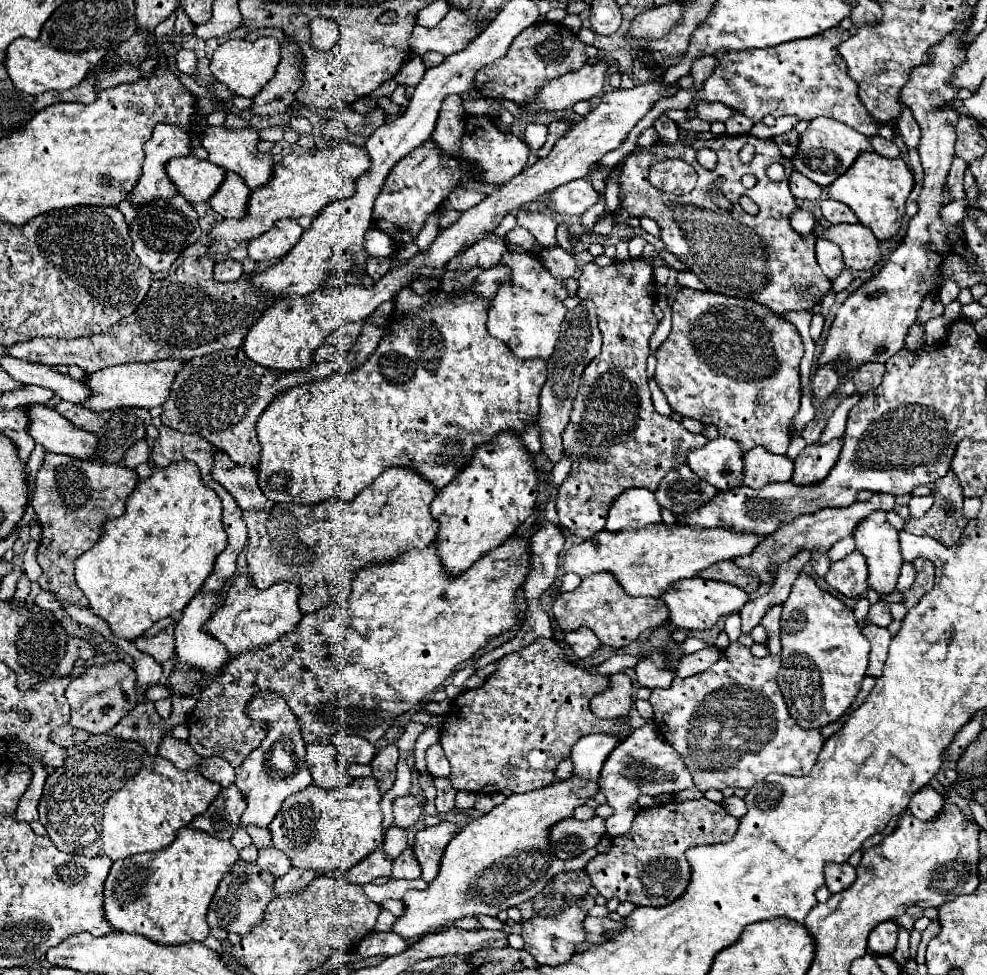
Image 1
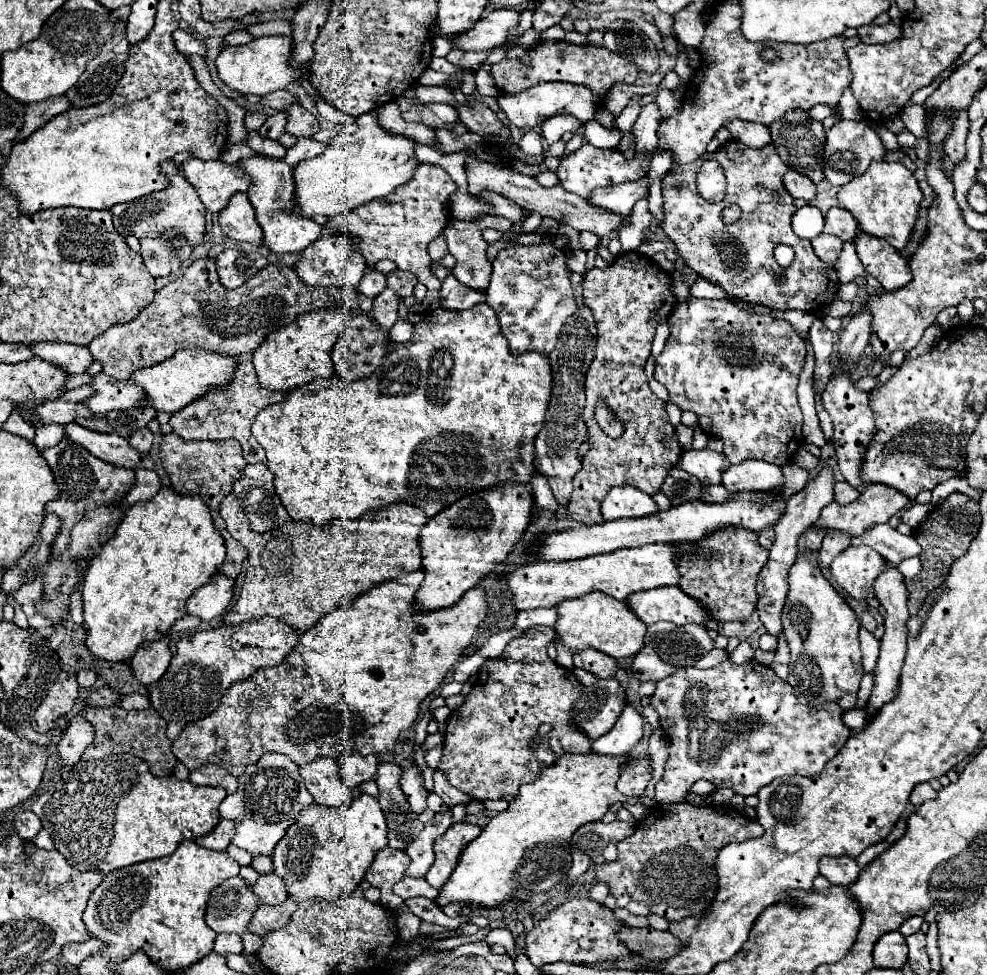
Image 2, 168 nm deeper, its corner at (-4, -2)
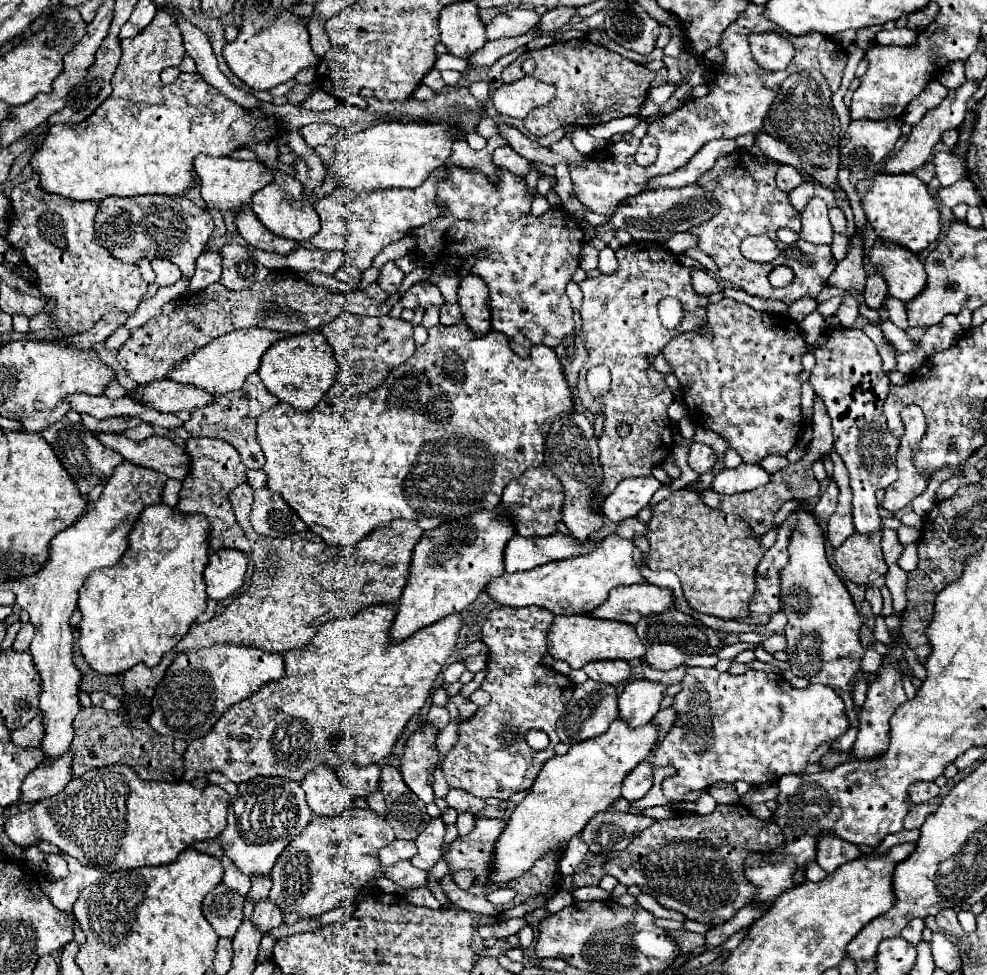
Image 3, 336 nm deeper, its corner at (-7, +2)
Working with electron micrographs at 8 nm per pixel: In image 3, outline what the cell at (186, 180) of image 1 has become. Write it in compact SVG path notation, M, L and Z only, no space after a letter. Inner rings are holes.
M198 155L194 161L196 175L200 179L200 193L202 199L206 201L208 209L240 209L242 205L248 205L252 195L272 183L274 171L266 167L260 161L236 161L232 157L208 157L208 155Z

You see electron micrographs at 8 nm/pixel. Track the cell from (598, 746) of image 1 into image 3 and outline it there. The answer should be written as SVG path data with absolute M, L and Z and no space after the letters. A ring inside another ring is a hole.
M636 679L624 687L624 693L618 699L620 719L624 719L630 727L640 727L650 723L650 719L660 711L660 701L664 699L666 685Z

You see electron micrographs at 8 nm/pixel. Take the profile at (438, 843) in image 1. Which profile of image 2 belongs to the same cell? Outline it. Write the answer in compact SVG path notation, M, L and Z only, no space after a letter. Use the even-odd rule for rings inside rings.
M453 823L445 835L441 835L433 849L435 849L435 863L431 865L429 873L425 875L425 879L435 887L441 889L445 885L445 881L449 879L461 847L465 847L469 841L473 841L477 835L481 833L481 827L477 825L469 825L469 823Z

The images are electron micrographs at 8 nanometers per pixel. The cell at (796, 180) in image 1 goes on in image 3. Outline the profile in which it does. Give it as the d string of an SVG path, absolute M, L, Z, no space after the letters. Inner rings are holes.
M780 165L778 171L776 171L776 183L778 183L778 187L782 191L792 191L800 183L804 183L804 179L802 179L802 175L798 171L794 171L794 167Z

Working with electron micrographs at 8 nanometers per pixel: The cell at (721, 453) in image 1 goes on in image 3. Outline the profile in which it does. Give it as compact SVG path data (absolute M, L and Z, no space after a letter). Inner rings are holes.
M692 441L690 451L688 451L688 465L698 475L702 475L706 471L712 471L714 465L716 465L716 453L712 451L712 447Z

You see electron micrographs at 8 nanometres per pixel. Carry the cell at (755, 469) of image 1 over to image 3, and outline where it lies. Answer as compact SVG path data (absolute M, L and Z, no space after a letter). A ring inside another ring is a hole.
M742 463L734 469L722 469L710 489L716 493L724 493L724 495L734 495L734 493L744 493L744 491L752 491L764 483L768 483L770 475L760 467L760 465L748 465Z

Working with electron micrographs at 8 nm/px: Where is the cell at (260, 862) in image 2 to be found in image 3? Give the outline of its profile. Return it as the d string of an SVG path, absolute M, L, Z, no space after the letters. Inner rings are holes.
M264 877L264 879L252 879L252 889L248 891L246 899L250 899L252 903L258 903L260 899L268 897L268 891L272 887L272 879Z

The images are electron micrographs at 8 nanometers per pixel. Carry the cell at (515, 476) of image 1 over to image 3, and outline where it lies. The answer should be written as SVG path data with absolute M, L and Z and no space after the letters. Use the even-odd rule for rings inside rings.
M478 511L424 531L414 547L410 575L398 603L398 613L390 625L390 643L400 643L416 631L464 611L490 579L504 573L504 547L512 537L514 527L510 519L496 517L494 511Z

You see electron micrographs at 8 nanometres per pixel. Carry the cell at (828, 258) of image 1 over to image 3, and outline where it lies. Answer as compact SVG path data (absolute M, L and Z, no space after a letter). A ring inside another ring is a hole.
M814 197L808 207L800 213L802 231L800 237L814 245L830 245L832 243L832 225L828 221L828 207L820 197Z

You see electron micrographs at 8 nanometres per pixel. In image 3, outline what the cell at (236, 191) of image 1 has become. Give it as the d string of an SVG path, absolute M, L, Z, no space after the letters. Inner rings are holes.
M242 207L242 211L236 217L236 227L238 227L238 233L242 235L242 239L250 247L256 247L262 251L288 255L288 251L296 251L296 247L300 245L300 243L292 243L290 239L280 239L278 235L272 235L270 231L264 231L264 227L260 227L260 221L256 219L256 215L252 215L250 207Z

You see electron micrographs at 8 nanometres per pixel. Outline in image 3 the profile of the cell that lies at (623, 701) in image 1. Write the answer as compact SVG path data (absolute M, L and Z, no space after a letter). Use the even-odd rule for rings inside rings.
M588 679L586 683L576 685L572 699L568 701L564 713L558 719L556 731L562 743L566 745L576 745L580 741L592 739L596 735L602 735L608 731L610 723L618 719L618 697L616 697L616 689L612 685L606 683L596 683L592 679Z

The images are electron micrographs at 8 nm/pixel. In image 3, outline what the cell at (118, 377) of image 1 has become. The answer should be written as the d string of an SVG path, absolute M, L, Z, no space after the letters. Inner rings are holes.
M248 327L244 331L232 331L222 337L212 339L204 349L198 353L188 355L182 363L174 367L174 371L168 373L168 379L178 383L192 383L198 385L214 395L224 395L230 391L236 391L242 387L248 375L256 373L260 367L260 357L272 347L278 339L288 337L288 333L278 333L264 327Z

